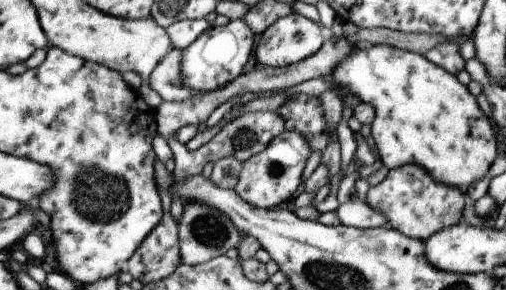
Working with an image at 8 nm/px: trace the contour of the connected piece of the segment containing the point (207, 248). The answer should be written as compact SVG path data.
M198 203L183 205L182 215L177 223L177 237L180 262L190 267L224 256L228 249L237 249L242 239L242 235L234 229L234 225L218 209L210 209L206 205L198 205Z

